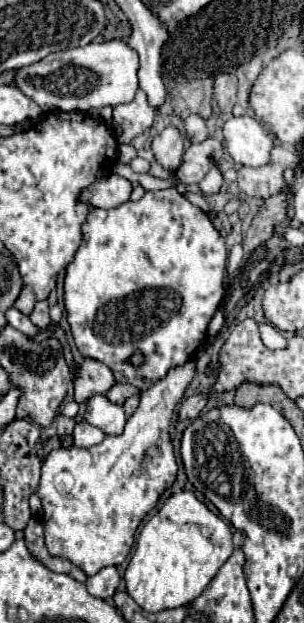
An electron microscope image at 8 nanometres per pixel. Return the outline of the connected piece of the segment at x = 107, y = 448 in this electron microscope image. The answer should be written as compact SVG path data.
M189 359L183 365L171 367L163 379L141 393L141 403L137 411L127 419L125 431L121 435L107 435L99 445L81 449L55 449L47 455L41 467L41 483L37 495L43 503L43 529L45 545L51 555L65 557L77 565L85 575L95 575L101 567L119 565L129 555L137 527L143 517L157 505L161 493L173 485L177 475L177 463L173 455L173 445L169 439L169 425L177 403L191 385L195 377L197 361Z

